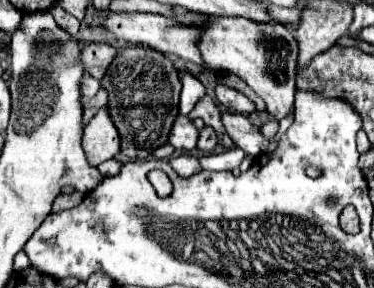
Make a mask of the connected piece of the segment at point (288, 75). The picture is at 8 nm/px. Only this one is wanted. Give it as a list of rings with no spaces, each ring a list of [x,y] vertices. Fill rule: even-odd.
[[[209,17],[209,23],[201,27],[199,49],[203,61],[211,69],[225,69],[237,77],[241,77],[267,105],[267,113],[277,121],[291,115],[295,111],[295,75],[297,75],[297,43],[293,39],[291,27],[287,25],[261,25],[243,17]]]

